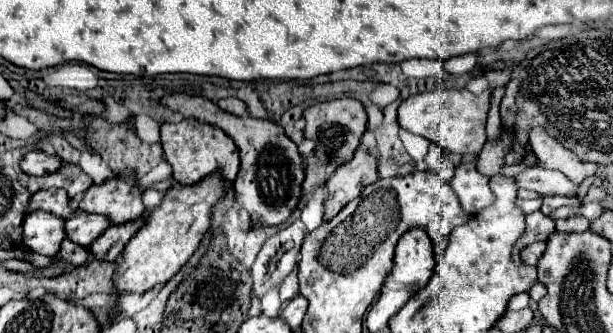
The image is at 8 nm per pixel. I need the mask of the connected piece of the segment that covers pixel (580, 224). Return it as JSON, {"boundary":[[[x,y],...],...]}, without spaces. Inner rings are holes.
{"boundary":[[[570,217],[570,219],[556,219],[558,231],[586,231],[590,227],[590,221],[586,217]]]}

